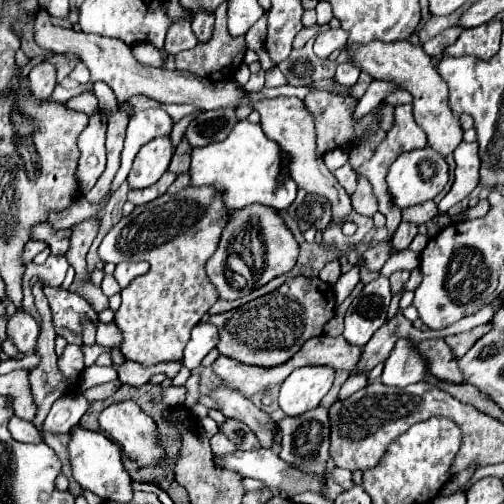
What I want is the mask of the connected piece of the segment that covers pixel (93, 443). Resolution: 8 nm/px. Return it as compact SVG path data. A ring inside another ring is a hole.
M74 425L70 429L68 451L70 451L72 475L84 489L90 489L100 499L110 499L110 501L130 501L132 499L132 487L130 487L132 479L122 465L120 447L116 443L112 443L108 437L96 431L88 431L80 425Z

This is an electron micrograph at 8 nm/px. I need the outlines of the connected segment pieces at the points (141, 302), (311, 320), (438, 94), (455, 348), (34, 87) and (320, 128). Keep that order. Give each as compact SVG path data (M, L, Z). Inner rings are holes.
M186 187L176 195L164 193L158 199L136 207L128 217L122 217L122 221L114 225L102 239L98 255L104 263L114 263L114 265L122 261L150 263L148 273L136 277L122 289L120 309L116 311L114 317L114 323L120 327L124 335L120 349L126 359L138 361L142 365L154 365L158 361L178 361L182 357L182 349L188 343L192 327L218 299L216 289L212 289L212 283L204 273L204 263L216 251L216 241L220 241L220 233L228 221L228 215L230 209L224 207L220 197L216 197L214 189Z
M292 277L264 299L254 299L236 311L210 315L210 323L218 327L220 341L216 349L240 363L256 367L276 367L286 363L308 339L322 335L322 327L328 321L326 297L320 289L318 277ZM236 321L240 321L236 325Z
M370 41L370 43L358 43L358 45L346 45L348 59L352 65L360 67L362 71L370 73L374 79L392 79L402 89L410 91L414 97L414 117L422 129L426 129L428 147L438 151L442 157L452 153L456 145L462 141L462 129L458 123L458 117L452 113L448 105L448 87L444 79L438 75L438 71L432 67L430 57L422 51L422 47L410 45L408 41Z
M486 323L486 325L480 325L480 327L470 329L470 331L458 333L458 335L448 335L448 337L446 337L446 343L448 343L448 347L452 349L452 353L460 359L460 357L472 347L472 343L474 343L478 337L482 337L488 329L490 329L490 325Z
M48 61L36 65L28 75L28 87L36 99L50 99L54 87L56 87L54 67Z
M312 91L306 95L306 107L314 119L314 125L316 125L316 155L322 157L324 153L340 147L340 149L346 149L350 145L356 145L368 137L372 137L380 125L378 125L378 113L382 107L386 107L386 103L382 101L378 107L374 107L370 113L366 113L364 117L356 119L354 117L354 111L356 111L356 105L358 105L358 99L354 97L342 97L342 95L336 95L336 93L330 93L330 91Z

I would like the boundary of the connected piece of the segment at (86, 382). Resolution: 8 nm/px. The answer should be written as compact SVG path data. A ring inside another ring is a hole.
M92 365L84 371L82 375L82 383L80 383L80 389L88 389L88 387L94 387L94 385L100 385L100 383L106 383L106 381L116 381L118 379L118 373L114 367L98 367L98 365Z

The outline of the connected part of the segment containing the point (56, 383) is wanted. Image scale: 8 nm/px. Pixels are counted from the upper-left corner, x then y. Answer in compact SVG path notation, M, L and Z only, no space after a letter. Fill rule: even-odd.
M42 281L34 283L32 293L34 293L34 303L40 315L40 335L38 335L36 351L34 351L40 357L40 363L30 373L30 387L32 387L34 401L38 405L38 415L34 419L34 425L40 429L40 421L44 421L52 403L66 393L66 381L56 367L56 353L54 353L56 331L52 325L52 311L50 311L48 299L42 293Z

